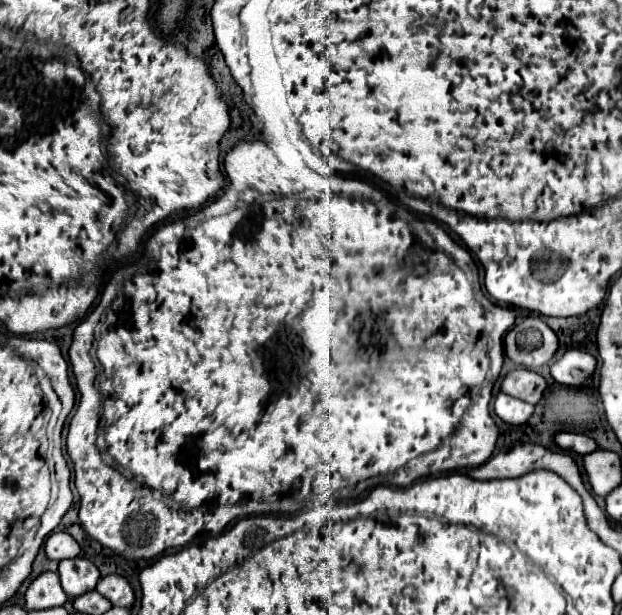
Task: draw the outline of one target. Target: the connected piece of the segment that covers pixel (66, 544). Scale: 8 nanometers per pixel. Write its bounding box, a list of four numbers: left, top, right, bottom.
[44,532,80,560]

